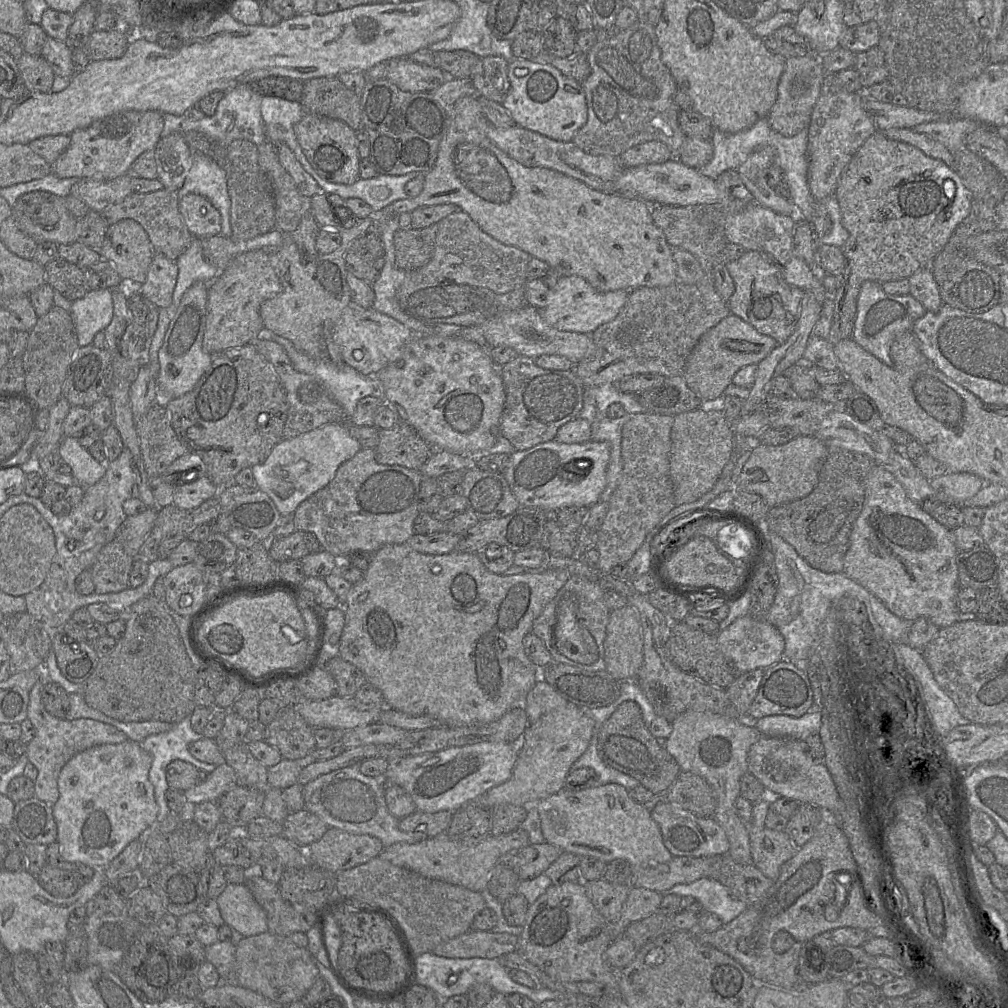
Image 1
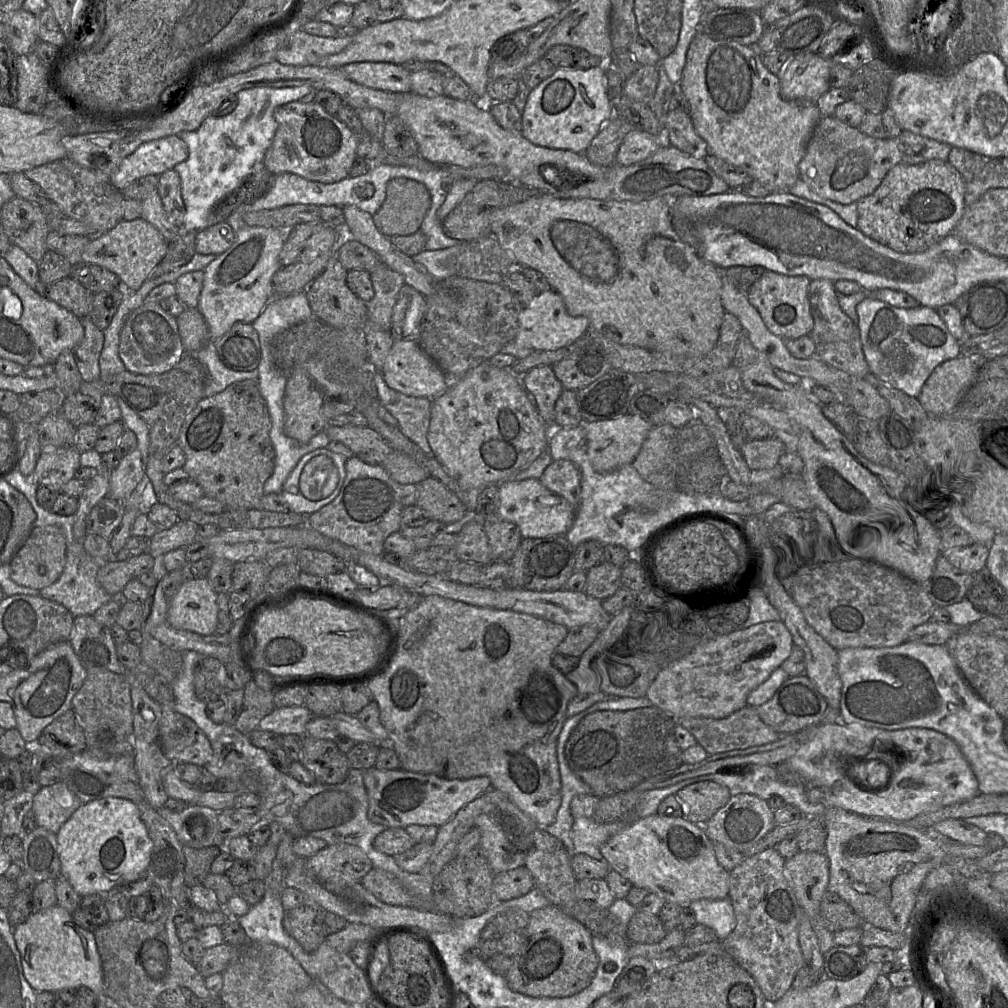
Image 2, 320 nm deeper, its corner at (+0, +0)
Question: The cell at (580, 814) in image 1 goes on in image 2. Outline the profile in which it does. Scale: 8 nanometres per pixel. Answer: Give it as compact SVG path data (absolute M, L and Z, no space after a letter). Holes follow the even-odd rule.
M655 814L639 818L610 837L602 844L600 851L611 870L618 872L633 886L658 894L666 902L688 907L695 900L721 900L728 897L730 873L718 863L713 841L707 836L703 825L695 824L685 817L665 817Z

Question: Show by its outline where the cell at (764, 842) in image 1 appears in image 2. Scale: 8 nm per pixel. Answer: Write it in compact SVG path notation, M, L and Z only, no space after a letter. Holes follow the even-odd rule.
M797 852L793 857L787 859L784 864L785 877L792 888L798 903L804 914L810 919L813 931L816 934L819 949L822 954L829 951L834 943L834 933L827 930L820 916L821 901L827 892L829 882L829 860L824 852Z

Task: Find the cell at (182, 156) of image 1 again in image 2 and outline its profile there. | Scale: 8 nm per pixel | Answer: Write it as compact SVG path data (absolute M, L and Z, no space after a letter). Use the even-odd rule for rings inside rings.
M175 169L159 175L157 192L169 220L182 229L185 217L185 204L181 194L181 180Z

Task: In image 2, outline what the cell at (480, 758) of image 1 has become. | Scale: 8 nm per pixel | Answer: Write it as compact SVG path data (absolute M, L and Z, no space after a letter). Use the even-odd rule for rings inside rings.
M375 766L364 770L363 779L369 798L368 817L387 828L406 828L413 824L442 826L461 808L492 787L487 776L446 779L402 768L380 770Z

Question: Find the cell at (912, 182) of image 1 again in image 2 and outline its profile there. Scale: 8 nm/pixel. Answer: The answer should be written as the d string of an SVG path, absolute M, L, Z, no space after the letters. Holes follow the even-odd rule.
M930 160L916 165L901 162L888 171L872 194L857 202L856 228L896 252L920 253L952 234L965 208L964 179L948 161Z

